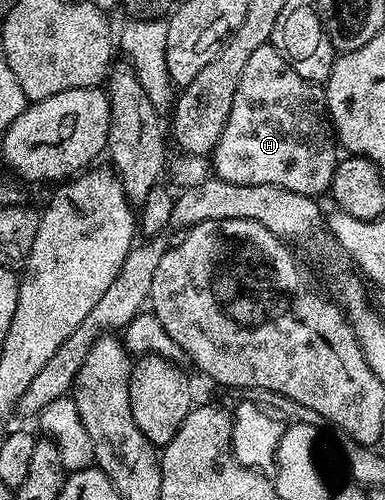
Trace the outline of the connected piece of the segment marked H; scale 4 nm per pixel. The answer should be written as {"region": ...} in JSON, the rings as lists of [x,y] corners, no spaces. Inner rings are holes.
{"region":[[[271,43],[258,47],[258,51],[254,51],[254,55],[250,55],[246,67],[242,67],[242,79],[238,79],[238,91],[234,91],[234,103],[230,107],[230,115],[226,119],[226,127],[222,131],[222,135],[218,139],[218,143],[212,148],[210,160],[214,168],[215,176],[222,181],[229,181],[238,185],[273,185],[274,187],[282,187],[286,191],[298,191],[307,197],[316,197],[320,193],[327,194],[332,188],[332,180],[334,179],[334,171],[338,160],[338,142],[334,136],[334,130],[330,124],[330,118],[326,112],[326,101],[315,84],[306,79],[302,79],[302,75],[298,75],[298,71],[294,71],[294,67],[290,67],[290,63],[286,63],[286,59],[281,55]]]}

